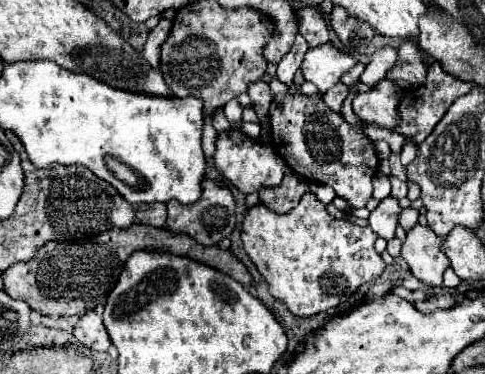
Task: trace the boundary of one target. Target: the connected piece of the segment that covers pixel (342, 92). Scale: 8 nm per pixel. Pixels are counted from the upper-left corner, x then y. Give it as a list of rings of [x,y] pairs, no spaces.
[[[339,82],[339,84],[335,84],[335,88],[327,90],[323,94],[323,102],[327,104],[327,108],[331,108],[333,112],[339,112],[343,100],[347,98],[347,90],[349,90],[349,86],[345,86],[343,82]]]

